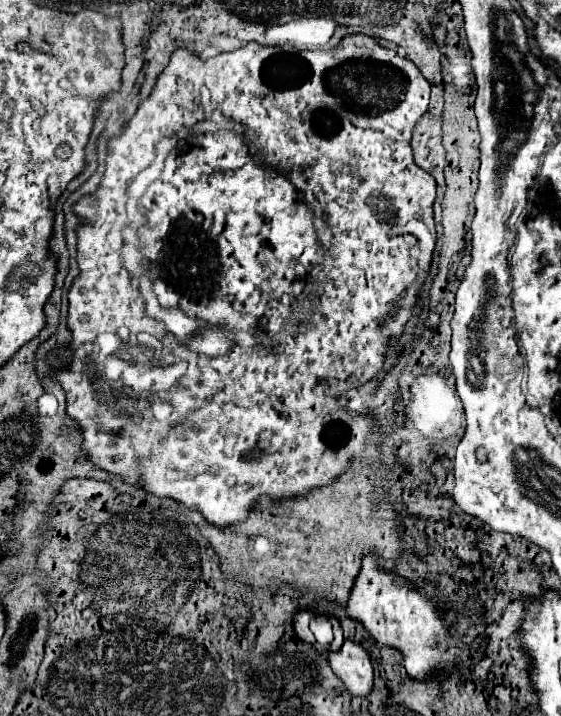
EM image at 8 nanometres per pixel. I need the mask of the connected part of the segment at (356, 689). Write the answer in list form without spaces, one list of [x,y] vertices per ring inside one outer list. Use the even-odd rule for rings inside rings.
[[[345,640],[337,652],[329,654],[331,668],[343,680],[347,692],[353,696],[367,696],[373,688],[373,666],[369,652],[353,642]]]

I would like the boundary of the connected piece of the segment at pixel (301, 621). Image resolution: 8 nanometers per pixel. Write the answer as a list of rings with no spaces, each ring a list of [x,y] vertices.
[[[311,608],[299,610],[299,612],[295,614],[295,618],[293,618],[293,628],[295,628],[295,632],[297,632],[299,638],[303,638],[305,642],[311,642],[313,646],[317,646],[317,644],[315,644],[315,636],[313,636],[311,630],[309,630],[311,618],[313,618],[313,610],[311,610]]]

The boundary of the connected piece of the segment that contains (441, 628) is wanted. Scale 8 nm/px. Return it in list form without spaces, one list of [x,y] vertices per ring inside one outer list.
[[[365,556],[363,570],[355,580],[351,598],[345,608],[351,618],[363,622],[363,626],[371,632],[371,636],[377,642],[393,646],[403,652],[403,666],[411,678],[437,680],[435,670],[451,670],[459,654],[455,642],[447,632],[449,622],[453,622],[453,612],[441,614],[441,610],[433,602],[435,596],[437,596],[435,588],[429,592],[421,590],[409,584],[405,578],[393,576],[377,568],[375,556]]]

